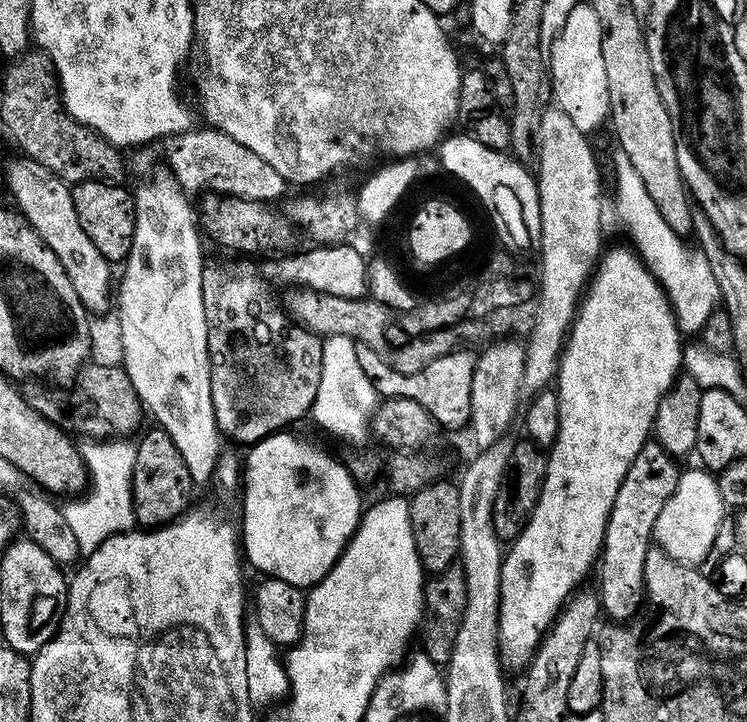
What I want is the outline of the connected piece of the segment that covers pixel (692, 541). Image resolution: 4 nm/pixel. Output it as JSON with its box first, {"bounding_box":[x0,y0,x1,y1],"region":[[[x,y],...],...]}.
{"bounding_box":[653,469,728,566],"region":[[[697,469],[681,471],[674,494],[667,499],[666,505],[658,514],[653,536],[657,547],[670,554],[676,561],[693,566],[704,561],[728,514],[717,477],[707,469]]]}

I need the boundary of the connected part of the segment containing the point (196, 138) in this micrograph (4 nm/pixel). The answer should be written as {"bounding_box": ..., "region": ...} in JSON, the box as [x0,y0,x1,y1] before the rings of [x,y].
{"bounding_box":[164,126,286,202],"region":[[[211,126],[191,128],[165,139],[164,154],[173,174],[185,193],[204,192],[219,196],[236,196],[250,201],[274,202],[280,197],[286,182],[274,166],[267,165],[254,150],[249,150],[240,142],[234,141],[224,132]]]}

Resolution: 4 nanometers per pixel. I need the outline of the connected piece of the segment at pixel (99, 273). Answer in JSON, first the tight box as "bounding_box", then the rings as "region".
{"bounding_box":[4,154,112,314],"region":[[[16,154],[16,157],[14,157],[13,160],[10,161],[9,164],[5,166],[4,178],[8,182],[8,188],[10,191],[12,191],[13,198],[16,199],[17,205],[15,204],[15,207],[18,209],[20,215],[23,216],[24,219],[28,221],[28,224],[31,226],[31,228],[33,230],[35,230],[35,232],[38,234],[38,238],[42,238],[42,242],[46,242],[46,246],[50,246],[50,250],[54,250],[54,254],[58,254],[58,262],[62,262],[62,270],[66,270],[66,278],[70,278],[70,286],[74,286],[74,294],[78,294],[78,298],[84,304],[84,307],[88,309],[89,313],[96,314],[96,312],[106,311],[108,308],[108,298],[110,296],[110,299],[111,299],[111,296],[112,296],[112,284],[111,284],[111,288],[110,288],[110,280],[109,280],[111,278],[112,274],[108,270],[108,268],[110,268],[110,261],[107,260],[106,257],[104,257],[102,254],[98,254],[98,250],[97,250],[97,248],[95,248],[94,242],[90,242],[90,237],[88,235],[86,235],[86,230],[82,230],[82,225],[80,225],[78,222],[78,214],[77,214],[77,212],[74,211],[74,198],[72,197],[71,187],[69,187],[69,185],[62,178],[58,178],[58,174],[54,174],[50,170],[46,170],[46,166],[42,166],[42,162],[34,162],[33,160],[31,160],[30,157],[23,155],[23,154]]]}

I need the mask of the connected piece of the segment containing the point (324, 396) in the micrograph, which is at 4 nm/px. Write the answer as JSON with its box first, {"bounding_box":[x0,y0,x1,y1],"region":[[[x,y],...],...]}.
{"bounding_box":[310,336,378,444],"region":[[[330,336],[324,340],[322,382],[318,382],[318,394],[310,413],[310,420],[318,427],[352,444],[360,444],[370,436],[372,413],[378,407],[376,387],[370,378],[366,378],[366,370],[362,370],[358,363],[356,345],[356,341],[348,336]]]}

